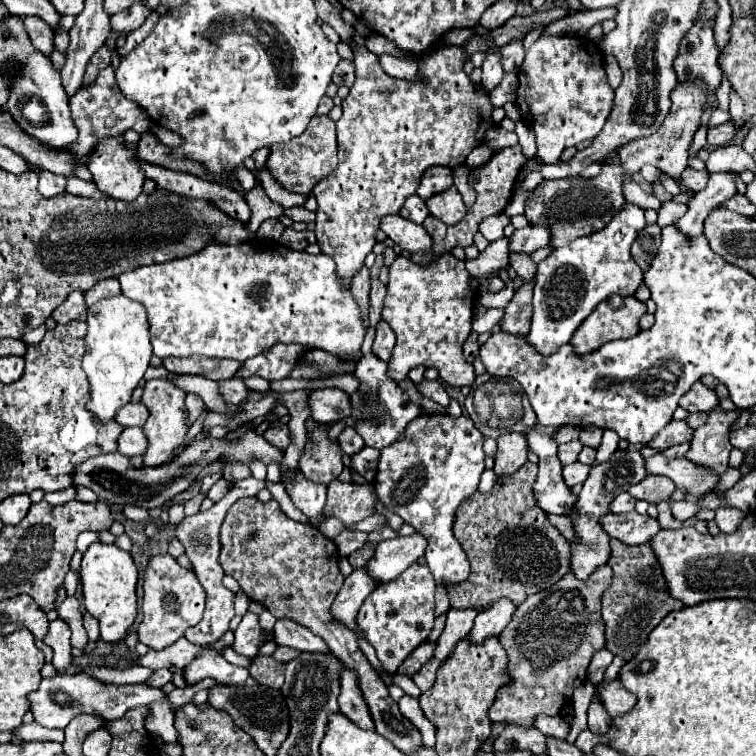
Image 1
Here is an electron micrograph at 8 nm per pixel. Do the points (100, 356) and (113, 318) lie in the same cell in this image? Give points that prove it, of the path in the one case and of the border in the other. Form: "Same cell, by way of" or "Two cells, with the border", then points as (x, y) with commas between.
Same cell, by way of (103, 337)

